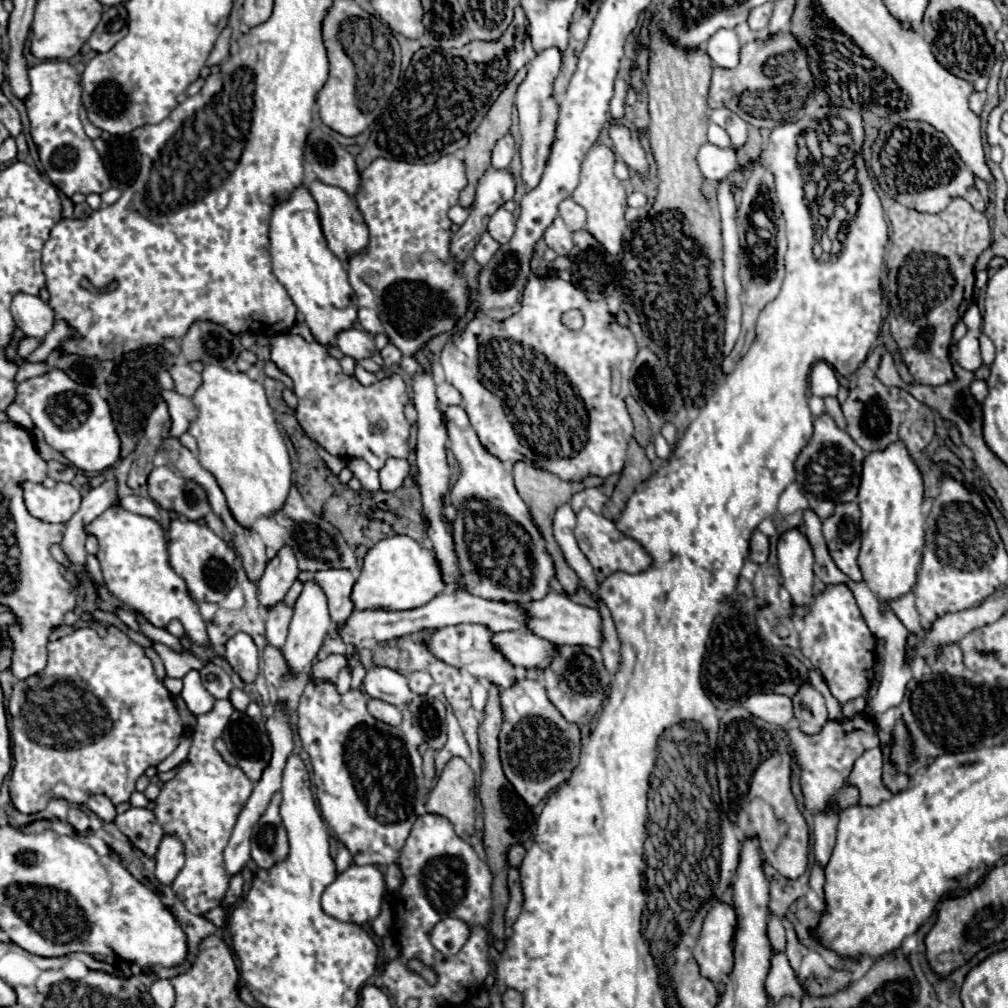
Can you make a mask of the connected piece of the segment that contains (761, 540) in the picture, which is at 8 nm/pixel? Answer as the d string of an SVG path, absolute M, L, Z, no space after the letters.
M753 532L751 536L751 546L749 546L749 560L763 564L767 562L767 554L769 554L769 538L763 536L761 532Z

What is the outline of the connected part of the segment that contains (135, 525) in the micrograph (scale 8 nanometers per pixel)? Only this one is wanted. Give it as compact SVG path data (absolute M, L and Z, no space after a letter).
M113 506L95 518L85 530L98 540L97 560L101 564L105 584L115 598L139 612L157 628L165 628L173 618L177 618L193 642L209 646L199 604L189 596L185 580L171 568L165 532L155 520L127 512L121 506Z

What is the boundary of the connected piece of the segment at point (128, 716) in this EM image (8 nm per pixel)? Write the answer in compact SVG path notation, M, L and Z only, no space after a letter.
M115 626L107 628L107 636L101 638L97 636L97 632L93 628L79 628L69 636L63 636L55 642L49 642L47 646L49 650L49 660L47 666L35 674L29 676L25 680L17 680L9 698L9 714L11 714L11 740L13 740L13 758L15 758L15 766L11 772L11 780L9 780L9 796L13 806L23 812L23 814L37 814L41 812L49 800L53 798L63 798L67 802L73 804L83 804L89 800L89 796L93 794L105 794L115 806L121 802L127 802L131 792L135 790L135 782L137 778L149 768L149 766L157 766L159 762L163 762L179 744L181 736L183 736L183 722L179 718L179 712L175 708L175 702L171 698L171 692L157 680L155 672L153 672L153 664L151 660L143 654L143 648L139 644L135 644L133 640L129 640L129 636L125 632L121 632Z

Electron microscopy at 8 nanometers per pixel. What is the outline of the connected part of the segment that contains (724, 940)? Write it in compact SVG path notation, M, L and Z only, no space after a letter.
M717 902L705 916L693 956L701 968L701 974L711 982L723 980L733 970L735 926L735 910L723 902Z

